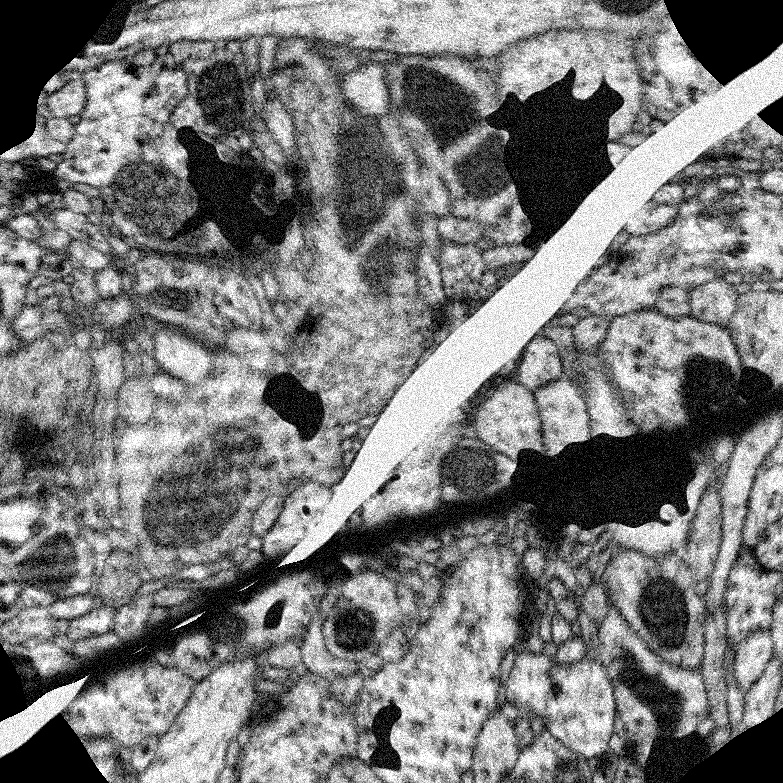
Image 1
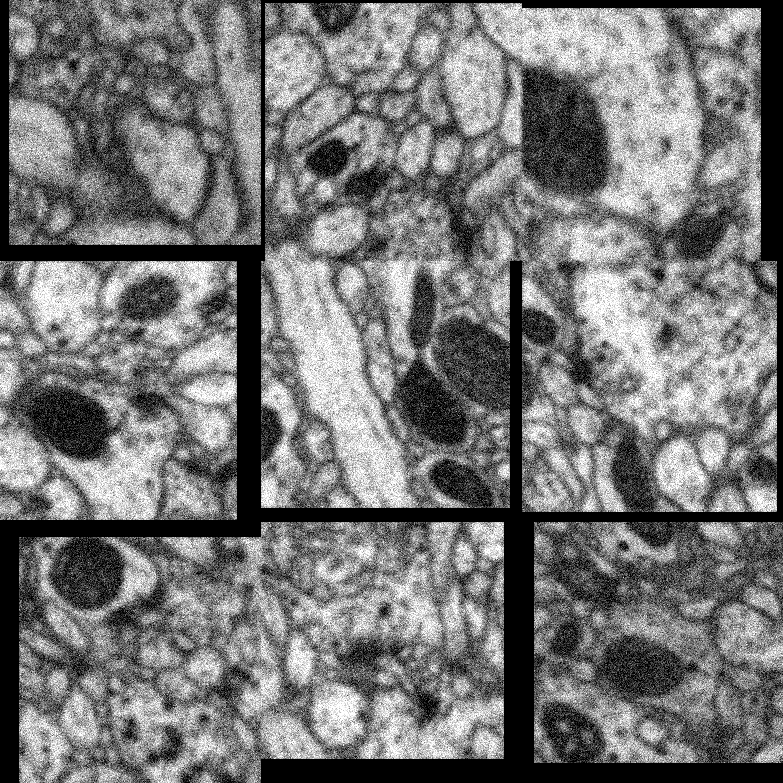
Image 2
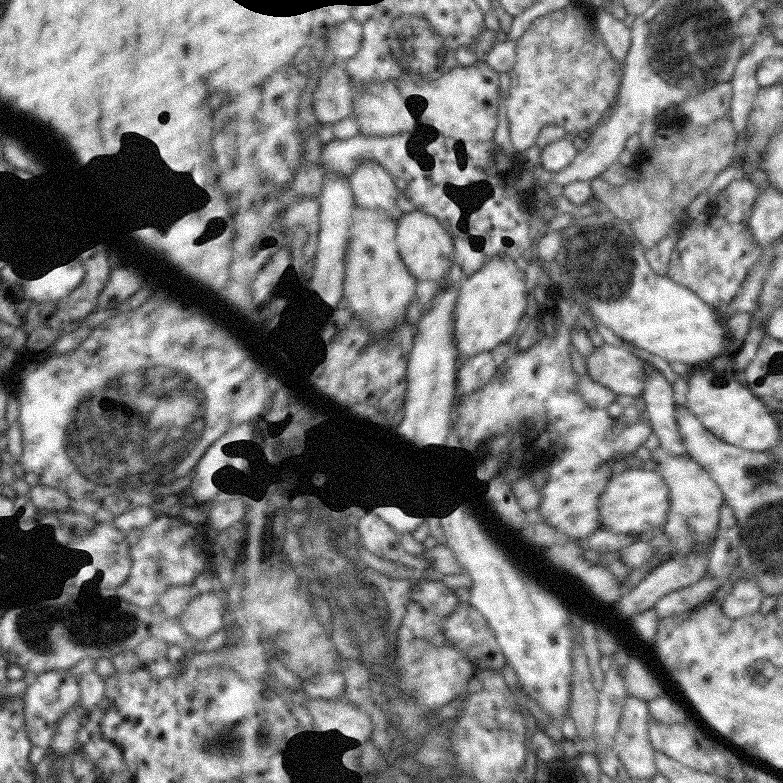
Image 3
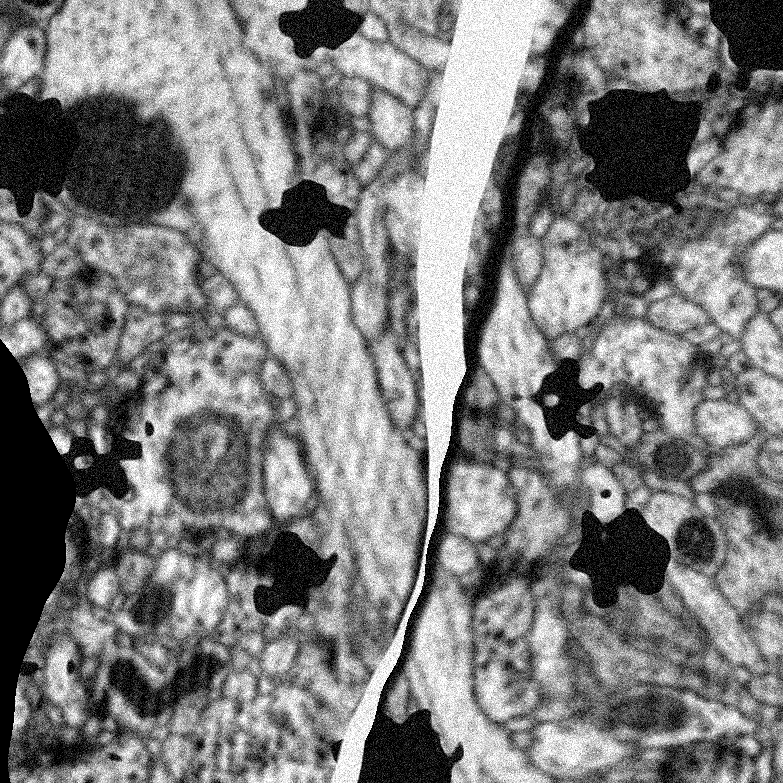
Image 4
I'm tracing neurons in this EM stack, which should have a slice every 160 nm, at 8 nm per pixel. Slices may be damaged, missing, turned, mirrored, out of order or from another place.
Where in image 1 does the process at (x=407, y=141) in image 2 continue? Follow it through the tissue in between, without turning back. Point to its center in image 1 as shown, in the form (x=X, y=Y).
(x=499, y=749)

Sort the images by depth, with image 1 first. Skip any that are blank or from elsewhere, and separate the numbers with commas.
1, 3, 4, 2

